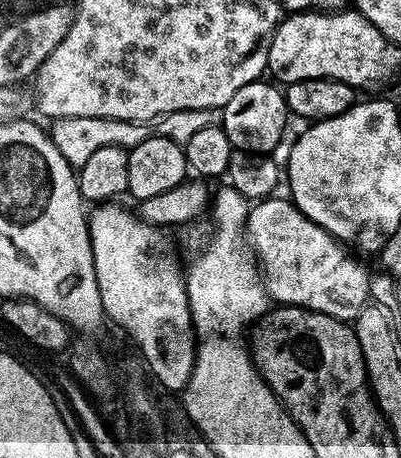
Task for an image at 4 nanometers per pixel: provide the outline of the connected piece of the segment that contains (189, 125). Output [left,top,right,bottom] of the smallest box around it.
[49,109,223,167]

